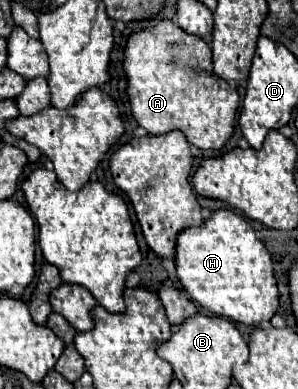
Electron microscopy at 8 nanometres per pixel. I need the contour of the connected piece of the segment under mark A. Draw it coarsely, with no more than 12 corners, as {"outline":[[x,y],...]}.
{"outline":[[172,20],[128,36],[132,116],[202,150],[232,136],[240,96]]}

